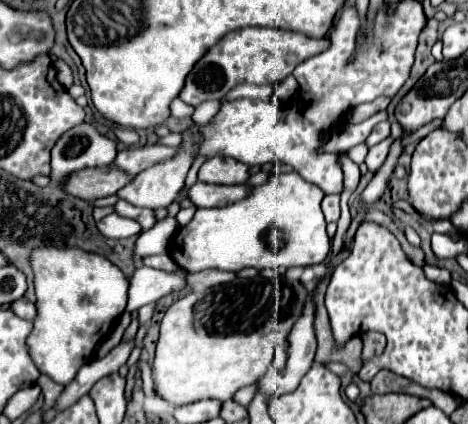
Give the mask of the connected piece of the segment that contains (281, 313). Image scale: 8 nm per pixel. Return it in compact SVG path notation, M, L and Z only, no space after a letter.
M286 274L284 278L266 280L256 276L252 280L236 278L228 284L212 286L202 292L190 292L184 298L176 300L166 316L160 322L160 338L156 342L154 354L154 382L156 394L166 400L170 406L186 406L198 400L214 398L214 400L230 400L236 390L258 382L258 378L268 370L268 366L276 360L276 366L284 366L286 362L286 338L302 312L306 298L306 288L298 278Z

